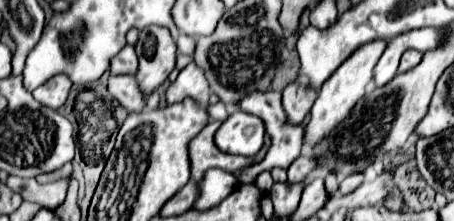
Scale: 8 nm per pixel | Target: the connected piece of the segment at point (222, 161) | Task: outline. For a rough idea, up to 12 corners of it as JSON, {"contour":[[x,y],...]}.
{"contour":[[208,122],[188,144],[190,172],[200,182],[210,168],[240,172],[252,158],[220,152],[220,122]]}

